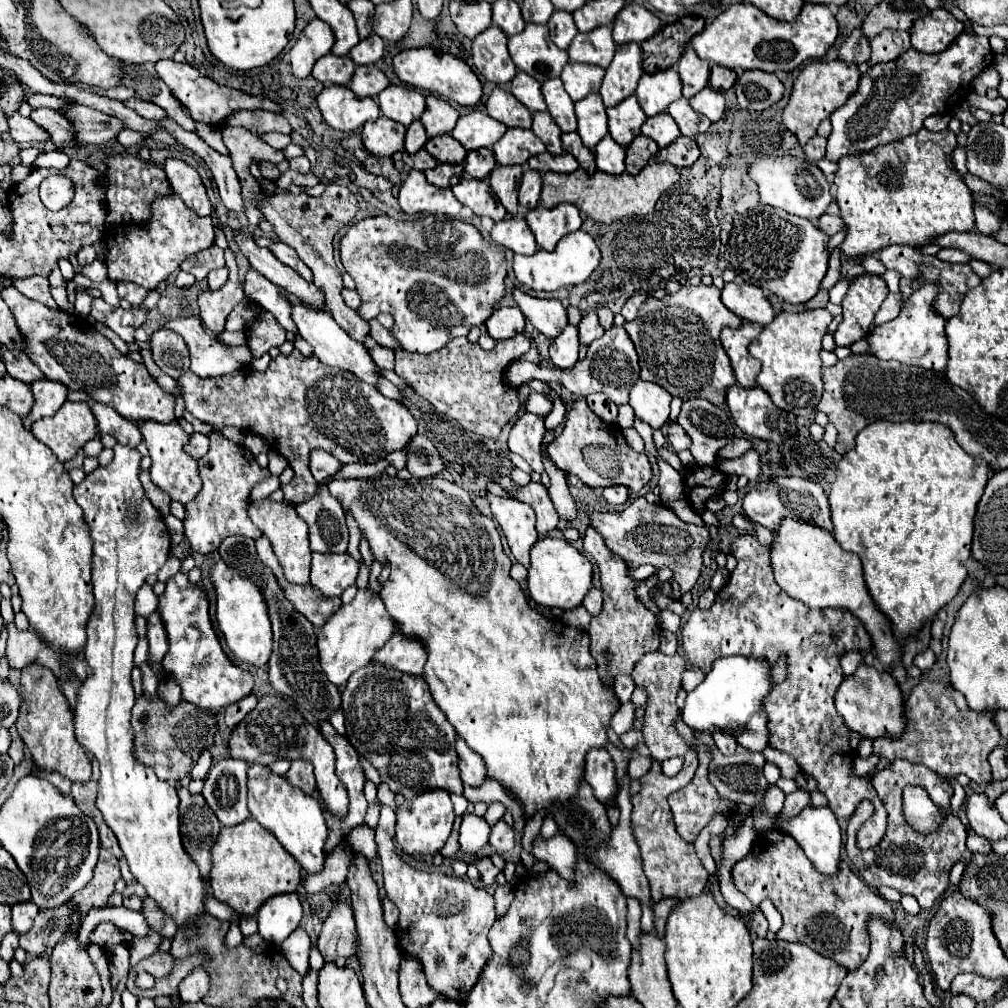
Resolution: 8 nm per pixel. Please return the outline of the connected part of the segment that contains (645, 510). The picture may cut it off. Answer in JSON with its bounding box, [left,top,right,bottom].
[590,497,710,593]

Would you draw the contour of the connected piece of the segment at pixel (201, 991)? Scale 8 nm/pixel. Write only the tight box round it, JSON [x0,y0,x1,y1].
[178,969,210,1003]

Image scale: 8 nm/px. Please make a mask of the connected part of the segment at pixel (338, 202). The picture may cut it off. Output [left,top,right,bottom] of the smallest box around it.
[252,183,370,343]

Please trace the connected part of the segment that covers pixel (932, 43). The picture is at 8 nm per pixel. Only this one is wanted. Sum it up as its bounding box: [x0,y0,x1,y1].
[910,9,964,53]

